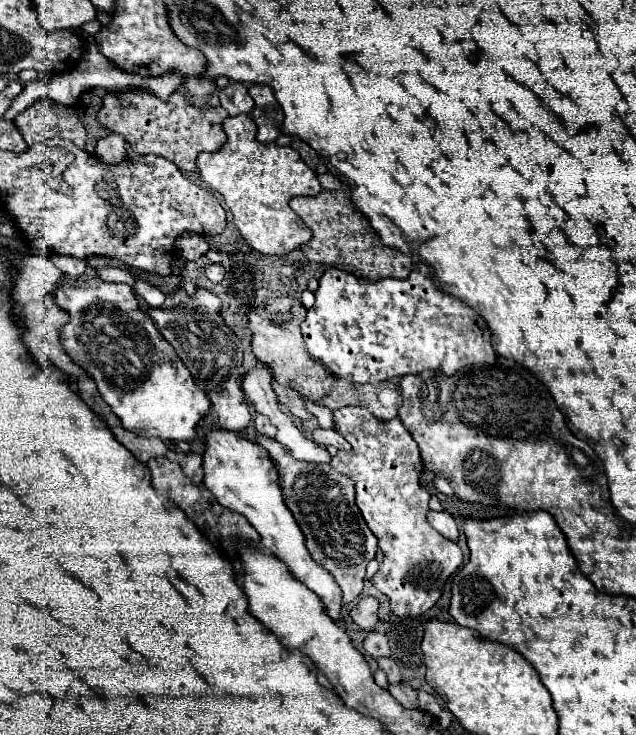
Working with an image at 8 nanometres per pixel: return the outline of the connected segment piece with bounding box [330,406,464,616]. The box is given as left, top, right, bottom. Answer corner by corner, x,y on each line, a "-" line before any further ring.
346,406
334,416
336,430
352,444
352,452
336,454
330,466
356,484
356,504
384,552
372,584
390,598
396,616
420,616
438,602
448,576
462,564
464,554
456,542
444,538
426,520
430,494
420,486
418,446
398,418
380,422
362,406

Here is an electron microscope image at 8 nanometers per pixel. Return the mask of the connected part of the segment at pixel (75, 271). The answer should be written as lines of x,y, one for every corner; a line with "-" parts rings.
50,256
52,264
62,270
68,278
76,280
84,274
86,270
86,260
80,260
80,258
72,258
72,256

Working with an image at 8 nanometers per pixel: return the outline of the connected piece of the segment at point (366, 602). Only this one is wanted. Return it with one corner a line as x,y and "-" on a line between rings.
364,596
364,598
360,598
360,600
356,602
356,606
350,610
350,616
352,616
352,620
354,620
360,628
372,630
374,624
376,624
376,620
378,620
376,612
378,612
378,600
376,600
374,596

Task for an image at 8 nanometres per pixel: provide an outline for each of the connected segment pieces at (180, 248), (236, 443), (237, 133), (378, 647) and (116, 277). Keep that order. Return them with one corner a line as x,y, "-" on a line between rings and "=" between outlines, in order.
192,232
182,234
182,236
176,240
174,248
176,248
176,254
182,256
182,258
186,258
186,260
198,260
198,258
202,258
202,256
210,250
210,246
208,246
208,242
204,240
204,236
192,234
=
212,430
206,440
206,452
204,452
204,486
216,496
220,504
224,504
228,510
234,510
248,518
248,522
256,528
256,532
262,538
262,548
268,550
274,558
284,562
290,570
290,574
308,586
324,604
326,614
346,624
342,616
342,594
336,586
332,574
324,570
314,558
310,558
308,548
304,546
304,534
300,534
300,526
296,526
296,520
292,518
292,512
288,506
284,506
282,490
278,486
278,474
274,464
268,458
268,452
248,442
244,436
226,432
226,430
=
248,114
226,118
222,128
228,136
226,144
218,152
202,152
196,164
202,180
222,194
242,238
260,254
278,256
306,244
312,238
312,230
292,212
288,202
294,196
318,194
322,190
314,170
290,146
258,142
256,124
=
370,632
364,640
364,650
374,656
374,658
380,658
380,656
390,656
390,648
388,648
388,638
386,634
382,632
=
100,268
96,270
96,278
104,280
104,282
124,282
124,284
134,284
134,276
128,270
120,270
120,268

